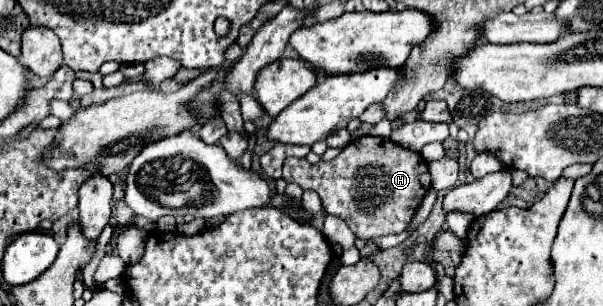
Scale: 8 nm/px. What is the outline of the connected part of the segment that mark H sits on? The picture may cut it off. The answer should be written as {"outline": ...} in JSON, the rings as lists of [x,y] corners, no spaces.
{"outline":[[[363,136],[351,140],[341,150],[341,154],[329,162],[321,160],[317,164],[311,164],[305,158],[287,158],[283,164],[283,180],[299,184],[303,190],[315,190],[323,202],[323,210],[327,214],[343,218],[353,230],[353,234],[361,240],[403,232],[409,226],[413,214],[417,212],[423,196],[431,188],[427,162],[421,158],[421,154],[405,150],[393,144],[389,138],[379,138],[379,136]]]}

